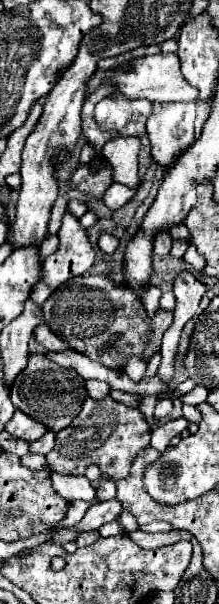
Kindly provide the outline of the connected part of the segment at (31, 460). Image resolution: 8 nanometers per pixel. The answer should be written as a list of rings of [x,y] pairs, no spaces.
[[[25,455],[25,457],[21,457],[21,463],[27,465],[29,469],[43,469],[43,471],[47,471],[43,455]]]

